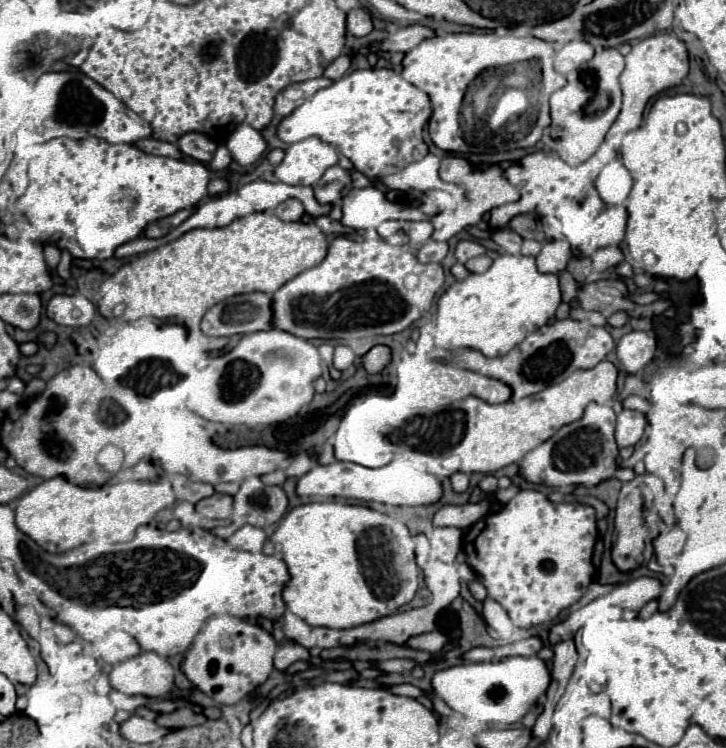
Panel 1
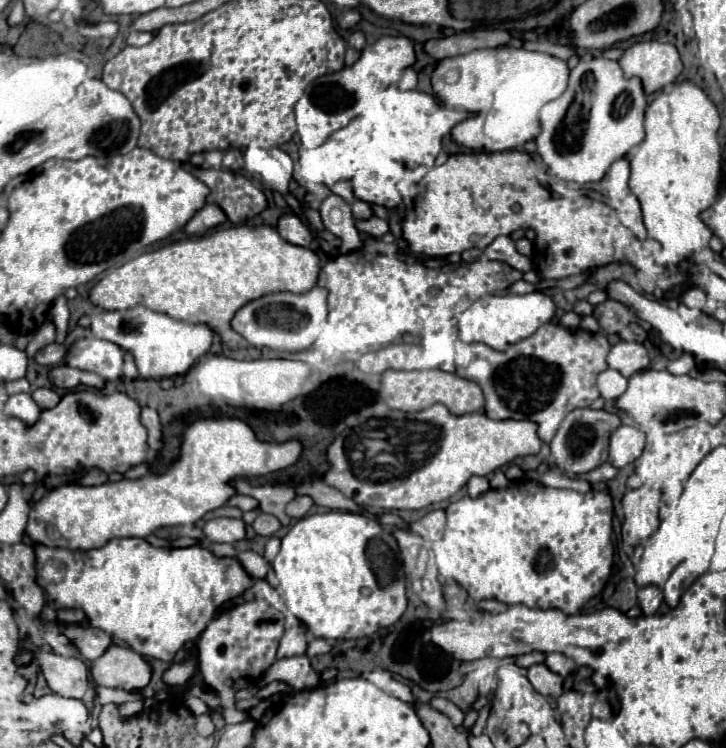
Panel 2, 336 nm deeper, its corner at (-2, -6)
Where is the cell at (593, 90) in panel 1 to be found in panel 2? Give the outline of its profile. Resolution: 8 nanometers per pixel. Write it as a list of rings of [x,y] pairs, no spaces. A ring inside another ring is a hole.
[[[594,57],[590,61],[580,59],[580,63],[570,71],[570,83],[564,95],[544,105],[540,111],[542,131],[536,137],[538,153],[542,161],[548,165],[550,173],[562,181],[574,181],[574,183],[600,181],[608,171],[608,167],[612,165],[612,161],[624,157],[632,147],[636,147],[644,139],[644,107],[646,107],[646,95],[640,79],[632,77],[628,81],[618,61],[610,61],[604,57]],[[574,107],[576,107],[576,117],[586,117],[584,123],[574,123]],[[578,127],[582,129],[582,135],[576,133]]]

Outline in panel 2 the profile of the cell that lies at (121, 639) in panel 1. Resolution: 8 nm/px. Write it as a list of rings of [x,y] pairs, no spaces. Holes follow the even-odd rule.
[[[64,625],[62,633],[80,649],[84,661],[88,663],[104,655],[104,651],[112,645],[112,637],[108,633],[96,629],[84,629],[80,625]]]

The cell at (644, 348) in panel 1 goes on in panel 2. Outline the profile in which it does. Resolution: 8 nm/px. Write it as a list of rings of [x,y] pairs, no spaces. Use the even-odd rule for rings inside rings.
[[[628,341],[612,345],[606,361],[610,369],[620,371],[624,377],[632,377],[636,371],[642,371],[650,365],[648,349],[640,343],[628,343]]]

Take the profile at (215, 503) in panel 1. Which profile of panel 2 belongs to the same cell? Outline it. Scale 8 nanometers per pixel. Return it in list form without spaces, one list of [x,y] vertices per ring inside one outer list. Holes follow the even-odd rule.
[[[218,517],[218,519],[206,521],[204,535],[216,543],[236,543],[236,541],[244,539],[244,527],[246,525],[242,519]]]

